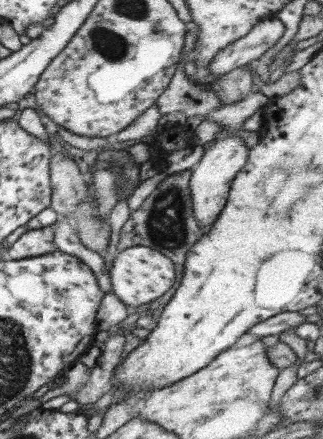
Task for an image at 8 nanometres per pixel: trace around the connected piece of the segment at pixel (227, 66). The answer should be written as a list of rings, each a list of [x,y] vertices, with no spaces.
[[[277,17],[259,21],[247,35],[217,52],[207,70],[211,75],[226,74],[260,59],[283,37],[285,30],[285,24]]]

